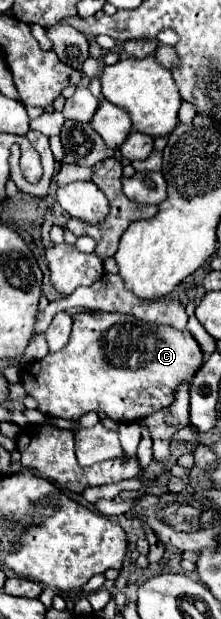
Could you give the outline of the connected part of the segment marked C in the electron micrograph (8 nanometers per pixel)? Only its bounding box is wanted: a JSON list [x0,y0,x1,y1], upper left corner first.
[21,312,203,422]

